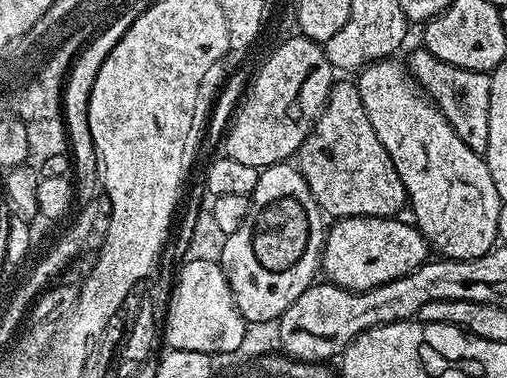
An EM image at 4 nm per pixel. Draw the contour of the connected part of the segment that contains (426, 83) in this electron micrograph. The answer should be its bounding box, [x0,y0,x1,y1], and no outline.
[408,47,490,154]

